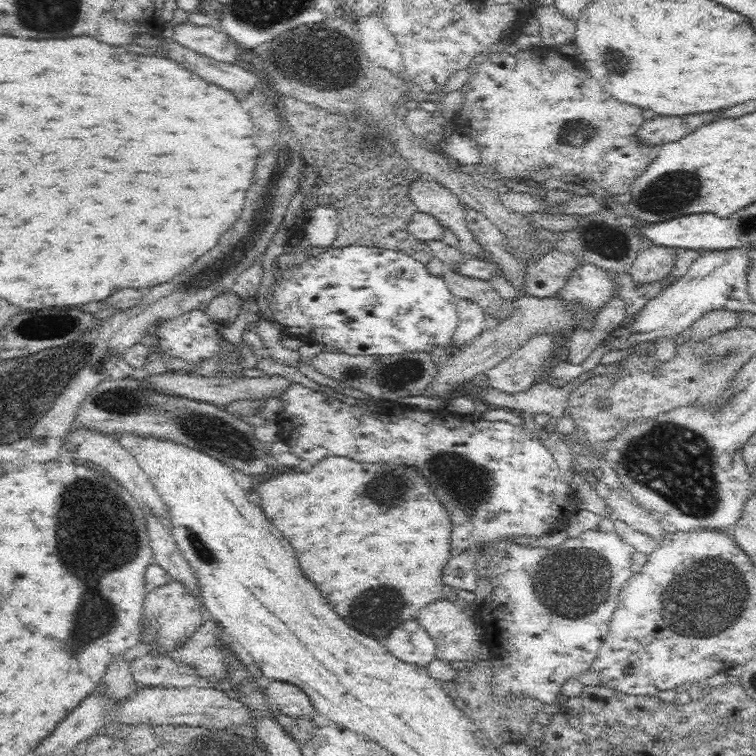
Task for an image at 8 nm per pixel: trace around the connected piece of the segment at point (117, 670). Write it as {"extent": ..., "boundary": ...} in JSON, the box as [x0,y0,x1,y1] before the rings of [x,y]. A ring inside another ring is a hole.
{"extent":[103,656,141,703],"boundary":[[[117,656],[108,663],[103,681],[107,684],[108,693],[118,703],[130,698],[141,687],[132,677],[129,658],[123,656]]]}

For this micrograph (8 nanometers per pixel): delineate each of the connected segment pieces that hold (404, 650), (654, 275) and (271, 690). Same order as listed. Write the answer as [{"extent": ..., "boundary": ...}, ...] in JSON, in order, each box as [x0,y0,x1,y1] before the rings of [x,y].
[{"extent":[386,619,437,667],"boundary":[[[416,619],[406,620],[402,626],[394,628],[386,638],[386,646],[402,662],[412,662],[421,667],[437,658],[434,640]]]},{"extent":[629,246,678,284],"boundary":[[[648,246],[632,262],[629,275],[634,284],[650,284],[670,274],[678,250],[662,246]]]},{"extent":[264,681,315,717],"boundary":[[[274,681],[264,692],[267,704],[287,716],[315,717],[312,701],[300,687],[286,681]]]}]

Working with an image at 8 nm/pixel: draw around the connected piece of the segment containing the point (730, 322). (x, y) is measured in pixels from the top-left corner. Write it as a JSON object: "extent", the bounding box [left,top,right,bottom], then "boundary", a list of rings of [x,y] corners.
{"extent":[673,309,742,343],"boundary":[[[714,309],[703,314],[698,320],[695,320],[684,332],[676,334],[673,338],[677,343],[692,339],[700,342],[709,336],[719,332],[724,332],[738,326],[742,318],[742,312],[728,309]]]}

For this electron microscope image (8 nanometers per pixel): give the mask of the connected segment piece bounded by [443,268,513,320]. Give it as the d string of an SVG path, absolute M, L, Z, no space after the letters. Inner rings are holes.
M444 269L446 285L459 300L468 299L478 303L490 317L506 319L512 313L513 305L504 299L492 285L484 279L464 276L455 270Z

